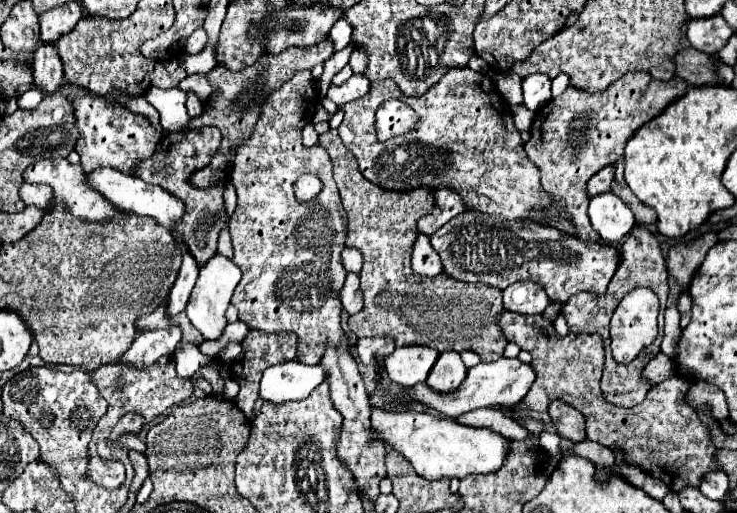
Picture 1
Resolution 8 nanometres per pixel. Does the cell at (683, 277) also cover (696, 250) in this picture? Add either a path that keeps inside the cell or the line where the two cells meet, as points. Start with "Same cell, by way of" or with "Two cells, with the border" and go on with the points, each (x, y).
Same cell, by way of (690, 264)

